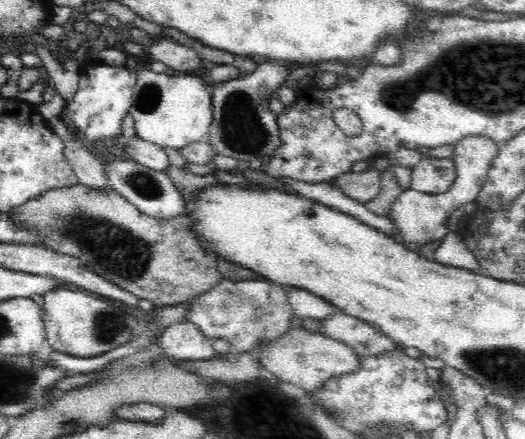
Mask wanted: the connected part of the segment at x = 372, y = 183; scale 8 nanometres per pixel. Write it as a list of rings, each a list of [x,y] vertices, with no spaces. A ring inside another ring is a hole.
[[[373,165],[359,173],[350,172],[336,176],[330,183],[354,200],[365,203],[378,196],[380,192],[380,170]]]

